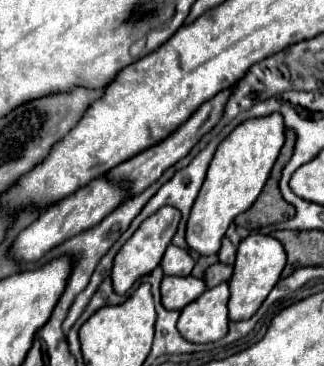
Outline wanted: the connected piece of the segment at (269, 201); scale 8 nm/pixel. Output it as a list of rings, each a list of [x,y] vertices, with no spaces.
[[[287,130],[285,134],[287,134],[285,146],[283,146],[273,170],[271,170],[271,178],[267,180],[263,194],[259,194],[259,198],[255,200],[251,210],[247,210],[247,212],[243,212],[235,218],[235,224],[245,226],[249,230],[255,230],[255,228],[269,226],[269,224],[275,224],[275,222],[283,222],[283,220],[295,216],[295,208],[289,202],[285,202],[283,196],[279,194],[281,170],[289,162],[291,154],[295,150],[295,130]]]

